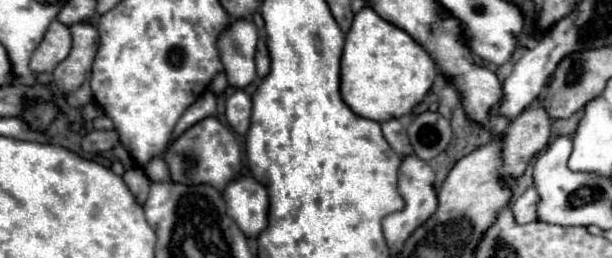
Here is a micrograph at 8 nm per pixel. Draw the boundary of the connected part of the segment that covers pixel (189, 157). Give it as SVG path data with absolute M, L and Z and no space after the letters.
M204 118L192 128L188 128L182 136L178 136L166 150L164 162L170 170L170 180L176 184L186 186L200 186L210 184L220 194L224 188L240 178L242 170L242 158L240 158L240 146L232 132L218 122L218 118Z

